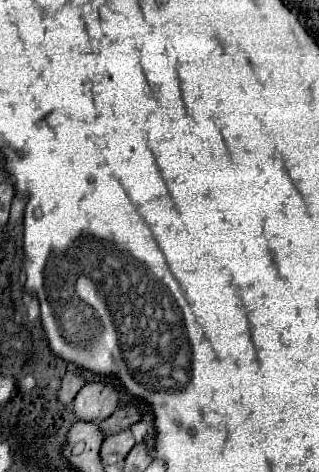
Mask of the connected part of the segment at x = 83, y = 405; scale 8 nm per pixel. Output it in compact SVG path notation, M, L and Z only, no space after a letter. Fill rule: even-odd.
M90 381L86 383L76 399L74 411L82 421L102 421L120 403L120 383L118 381Z

